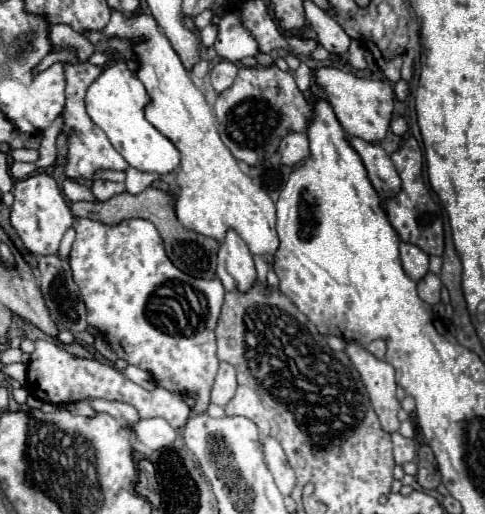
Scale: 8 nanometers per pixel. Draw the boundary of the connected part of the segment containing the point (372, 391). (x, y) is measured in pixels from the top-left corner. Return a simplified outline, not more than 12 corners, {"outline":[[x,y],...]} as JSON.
{"outline":[[347,344],[353,366],[385,432],[399,430],[395,370],[361,344]]}

